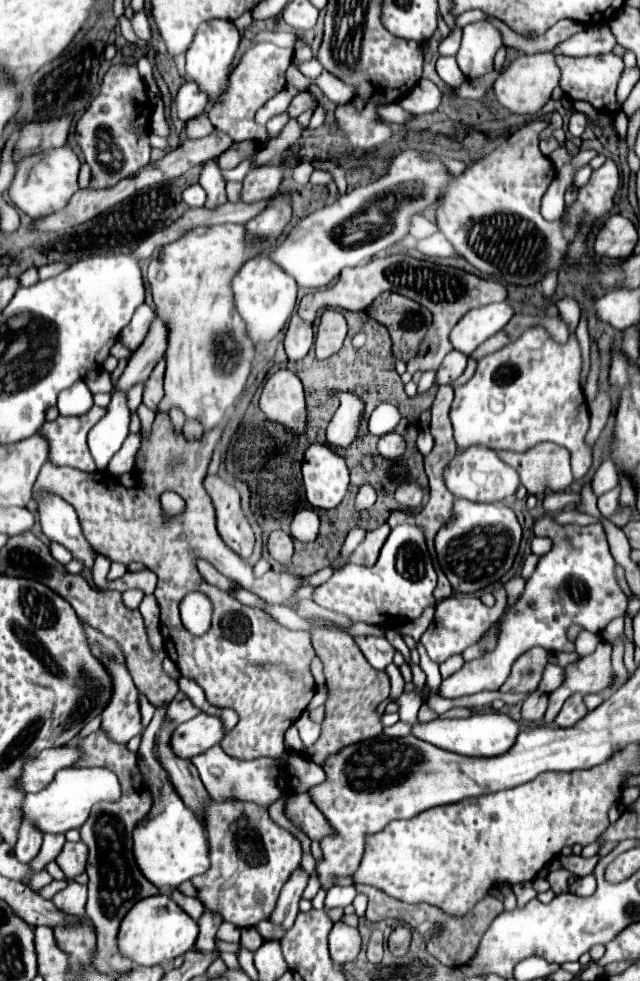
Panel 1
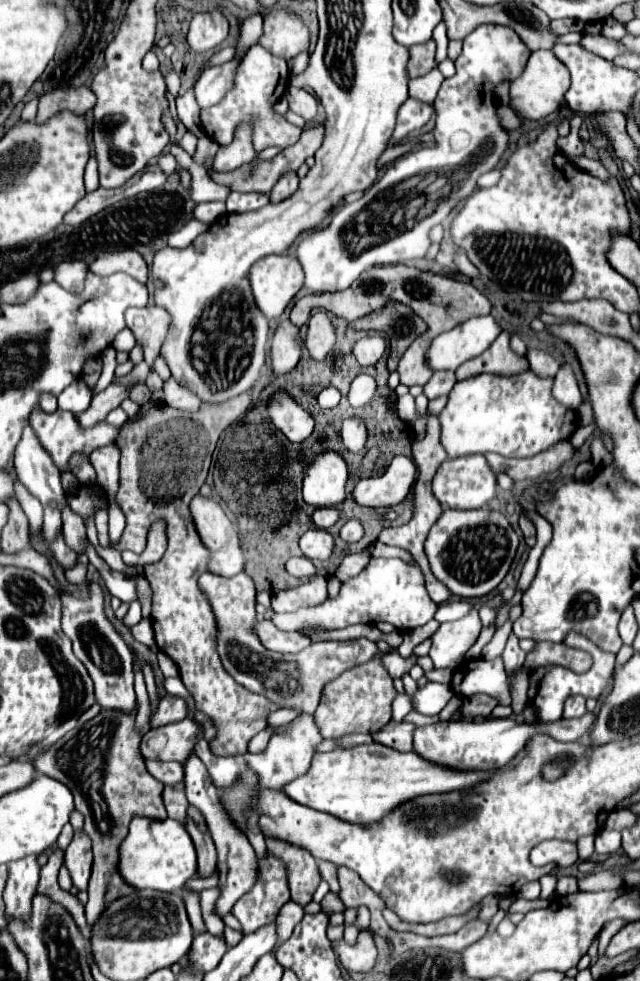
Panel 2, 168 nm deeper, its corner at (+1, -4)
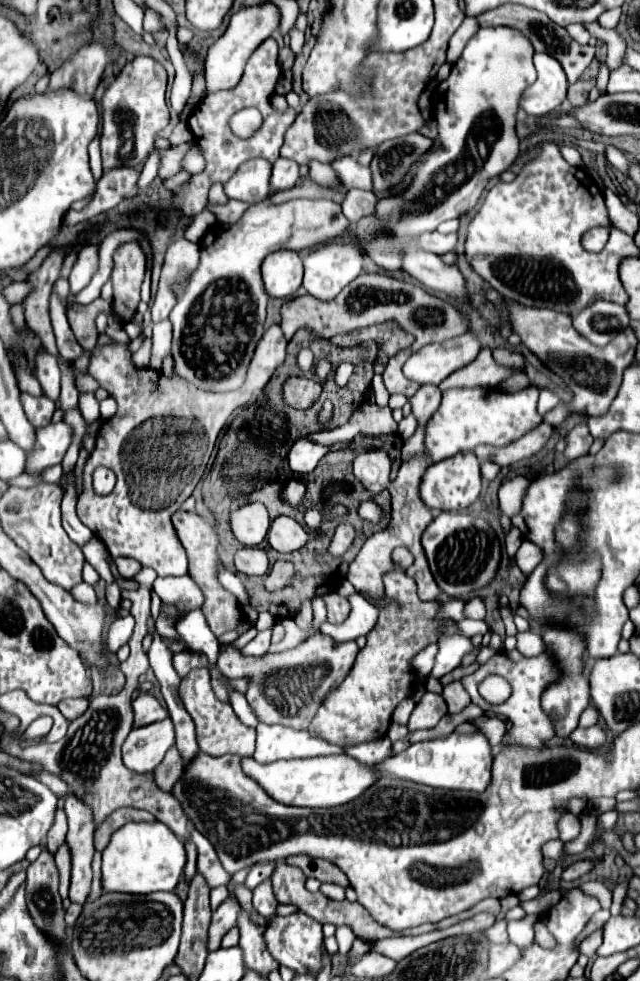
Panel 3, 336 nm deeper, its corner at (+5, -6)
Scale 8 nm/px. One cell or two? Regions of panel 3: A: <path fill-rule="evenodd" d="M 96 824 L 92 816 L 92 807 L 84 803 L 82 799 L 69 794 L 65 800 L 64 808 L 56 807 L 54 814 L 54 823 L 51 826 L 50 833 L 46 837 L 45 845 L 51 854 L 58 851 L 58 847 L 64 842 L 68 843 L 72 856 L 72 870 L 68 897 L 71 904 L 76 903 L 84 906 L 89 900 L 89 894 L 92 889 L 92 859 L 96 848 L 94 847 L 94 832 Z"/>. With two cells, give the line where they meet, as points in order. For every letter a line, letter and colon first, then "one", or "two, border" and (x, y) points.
A: two, border (64, 808), (64, 813), (67, 817), (66, 841)

